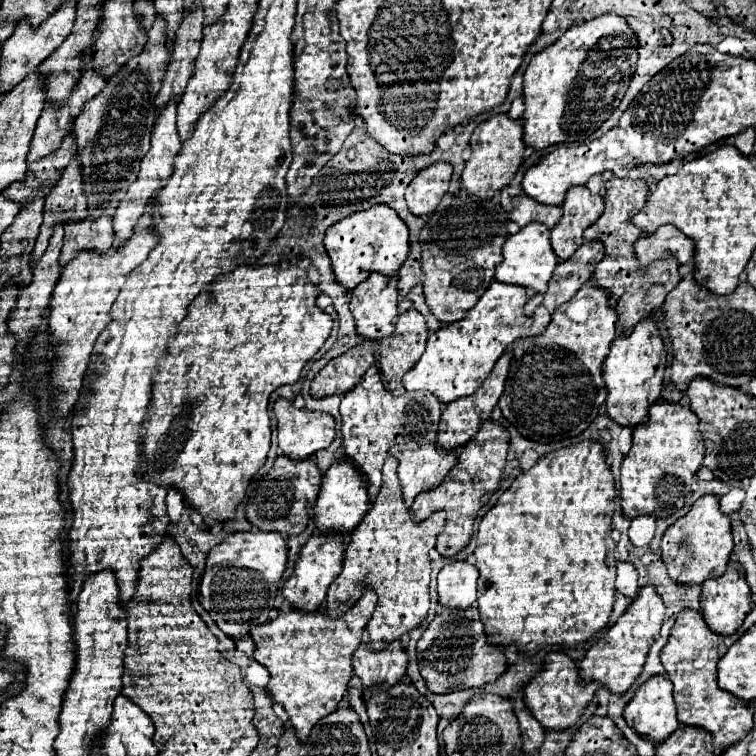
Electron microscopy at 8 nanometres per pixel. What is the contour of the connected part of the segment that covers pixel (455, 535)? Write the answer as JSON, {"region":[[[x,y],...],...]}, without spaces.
{"region":[[[485,420],[481,424],[479,432],[475,434],[475,438],[471,438],[467,444],[463,444],[459,448],[457,464],[449,470],[445,482],[435,488],[423,490],[415,498],[415,502],[411,506],[411,514],[415,520],[427,518],[435,510],[447,512],[445,530],[437,536],[437,550],[441,556],[451,558],[469,544],[471,532],[473,532],[473,522],[475,522],[479,508],[499,488],[499,482],[503,478],[503,468],[507,462],[507,450],[509,450],[509,432],[505,430],[505,426],[501,426],[495,420]]]}

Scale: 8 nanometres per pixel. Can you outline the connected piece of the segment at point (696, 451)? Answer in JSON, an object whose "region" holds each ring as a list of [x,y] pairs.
{"region":[[[663,400],[655,402],[649,408],[647,422],[633,428],[633,446],[621,462],[621,508],[623,508],[623,514],[627,518],[635,518],[641,514],[655,514],[659,510],[667,512],[667,508],[671,514],[673,510],[681,508],[685,502],[685,496],[691,492],[691,478],[697,474],[697,470],[703,462],[703,454],[705,454],[705,446],[701,440],[699,418],[695,416],[695,412],[691,412],[689,408],[683,408],[679,402],[663,402]]]}

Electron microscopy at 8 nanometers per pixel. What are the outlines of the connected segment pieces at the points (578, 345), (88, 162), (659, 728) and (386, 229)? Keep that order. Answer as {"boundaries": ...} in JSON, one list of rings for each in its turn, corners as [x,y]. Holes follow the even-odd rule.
{"boundaries":[[[[589,280],[569,302],[553,312],[543,334],[513,342],[511,374],[499,398],[499,408],[521,436],[551,442],[577,436],[589,428],[605,402],[607,390],[603,386],[601,364],[609,354],[615,330],[617,312],[609,306],[607,290]]],[[[155,16],[147,34],[147,44],[139,56],[123,64],[117,74],[107,80],[107,86],[89,102],[75,118],[77,150],[83,150],[83,178],[87,186],[89,208],[113,208],[119,204],[127,186],[137,178],[139,162],[149,150],[151,126],[155,122],[155,96],[161,86],[163,66],[169,62],[165,20]],[[109,164],[109,166],[103,166]]],[[[651,676],[635,690],[633,698],[625,706],[625,722],[647,740],[655,744],[663,742],[679,726],[671,692],[673,684],[667,676]]],[[[375,204],[369,210],[355,212],[329,226],[325,234],[325,248],[337,280],[347,290],[353,290],[371,272],[393,276],[401,268],[409,256],[409,230],[391,206]]]]}

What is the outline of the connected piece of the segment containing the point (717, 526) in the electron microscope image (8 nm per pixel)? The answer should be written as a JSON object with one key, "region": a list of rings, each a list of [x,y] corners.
{"region":[[[715,494],[701,496],[683,518],[665,530],[661,540],[661,558],[667,566],[667,572],[671,580],[681,584],[703,584],[709,574],[723,574],[731,550],[731,520],[729,514],[721,512],[719,496]]]}

